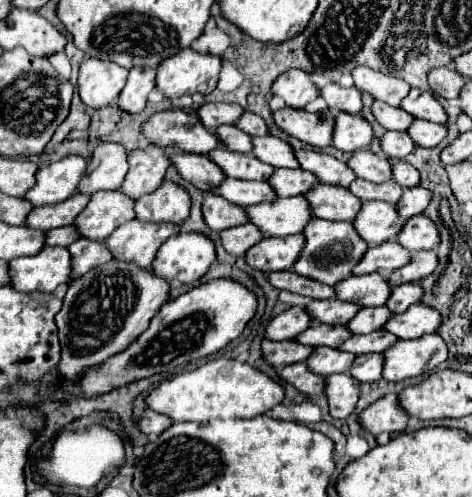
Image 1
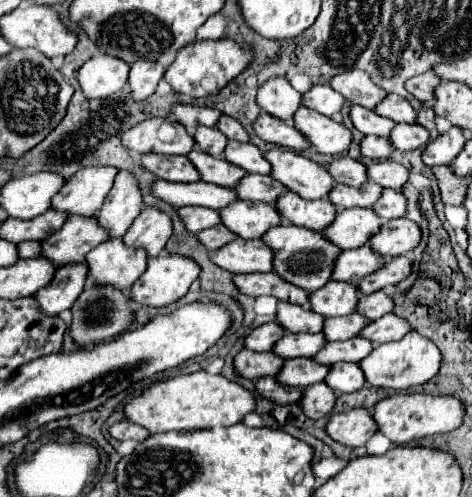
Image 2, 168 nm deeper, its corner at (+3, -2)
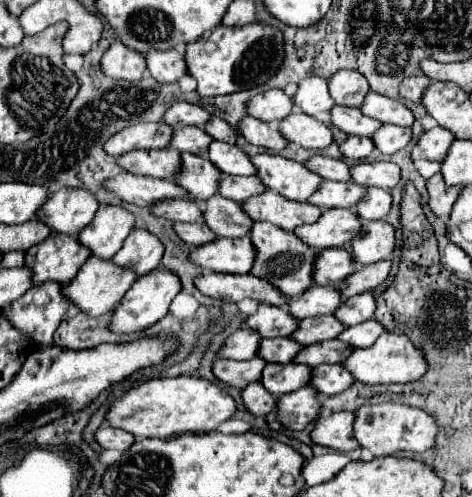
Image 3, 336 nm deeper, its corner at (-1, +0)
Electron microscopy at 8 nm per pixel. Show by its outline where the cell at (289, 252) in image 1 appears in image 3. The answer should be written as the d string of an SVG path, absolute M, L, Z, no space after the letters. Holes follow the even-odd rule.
M249 236L243 238L217 238L199 248L191 248L189 260L203 270L247 274L255 260L255 248Z

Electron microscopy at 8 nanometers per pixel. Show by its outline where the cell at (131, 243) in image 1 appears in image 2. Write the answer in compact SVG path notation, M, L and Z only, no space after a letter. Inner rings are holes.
M119 236L119 240L105 240L97 248L93 248L87 254L85 262L89 266L89 276L95 282L99 282L99 284L113 284L117 288L129 290L133 286L133 282L145 272L147 252L135 252L133 248L127 248L127 244L123 244L123 236Z

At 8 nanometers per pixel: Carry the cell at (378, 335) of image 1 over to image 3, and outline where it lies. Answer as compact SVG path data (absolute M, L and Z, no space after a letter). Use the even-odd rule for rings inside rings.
M327 340L327 342L317 342L311 346L303 346L299 354L295 354L295 364L305 364L305 366L319 366L319 364L339 364L351 354L351 346L339 340Z

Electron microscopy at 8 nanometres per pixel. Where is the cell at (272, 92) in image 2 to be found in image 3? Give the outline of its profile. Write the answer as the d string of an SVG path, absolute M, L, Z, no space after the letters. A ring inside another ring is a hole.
M269 90L265 94L257 94L247 102L247 114L263 120L263 122L279 122L287 114L291 114L293 98L283 90Z

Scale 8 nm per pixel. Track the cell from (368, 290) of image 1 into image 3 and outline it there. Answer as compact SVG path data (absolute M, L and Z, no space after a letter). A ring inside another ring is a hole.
M311 286L299 298L291 298L287 302L289 314L297 320L321 314L333 314L335 308L343 302L341 294L333 286Z

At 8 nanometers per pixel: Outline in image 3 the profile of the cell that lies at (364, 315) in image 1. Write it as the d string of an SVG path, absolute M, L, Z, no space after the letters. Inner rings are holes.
M323 316L323 318L305 318L299 320L299 330L291 334L295 342L299 344L315 344L315 342L325 342L331 338L337 338L339 332L343 332L343 324L335 316Z

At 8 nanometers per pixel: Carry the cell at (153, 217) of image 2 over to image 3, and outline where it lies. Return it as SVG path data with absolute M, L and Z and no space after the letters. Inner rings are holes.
M133 230L123 242L123 248L115 254L113 262L121 268L135 270L137 276L145 276L161 266L161 256L163 244L157 236L147 230Z

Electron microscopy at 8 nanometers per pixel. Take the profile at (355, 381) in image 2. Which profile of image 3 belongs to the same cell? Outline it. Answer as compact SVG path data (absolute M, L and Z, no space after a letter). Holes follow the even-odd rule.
M323 364L323 366L315 366L311 370L311 378L309 378L309 386L317 390L317 394L321 396L333 396L339 394L343 390L347 390L353 384L353 376L351 372L347 372L341 364Z

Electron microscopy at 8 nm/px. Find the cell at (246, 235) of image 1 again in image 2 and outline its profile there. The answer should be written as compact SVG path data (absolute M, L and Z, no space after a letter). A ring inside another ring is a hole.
M223 226L207 228L207 230L199 232L197 238L199 238L199 240L205 244L205 248L211 250L211 252L227 246L227 242L231 242L231 240L237 240L235 232L227 232L227 228L223 228Z

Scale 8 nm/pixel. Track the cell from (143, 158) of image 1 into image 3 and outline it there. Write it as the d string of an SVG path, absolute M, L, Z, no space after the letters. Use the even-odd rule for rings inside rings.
M99 206L93 222L79 232L79 242L89 248L91 256L111 260L133 230L133 214L121 206Z

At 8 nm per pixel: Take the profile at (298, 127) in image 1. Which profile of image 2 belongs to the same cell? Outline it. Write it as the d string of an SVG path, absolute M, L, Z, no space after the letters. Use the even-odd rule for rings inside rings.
M263 112L259 114L259 118L253 124L255 132L259 138L263 138L265 142L273 142L279 146L289 146L293 150L307 150L311 144L307 144L307 138L295 130L295 126L287 126L283 120L273 118L271 114Z

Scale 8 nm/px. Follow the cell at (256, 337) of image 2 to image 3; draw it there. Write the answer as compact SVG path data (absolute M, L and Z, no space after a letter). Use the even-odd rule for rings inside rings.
M237 330L233 332L225 344L219 348L217 358L225 358L225 360L249 360L255 358L257 346L259 346L259 334L255 334L253 330Z

